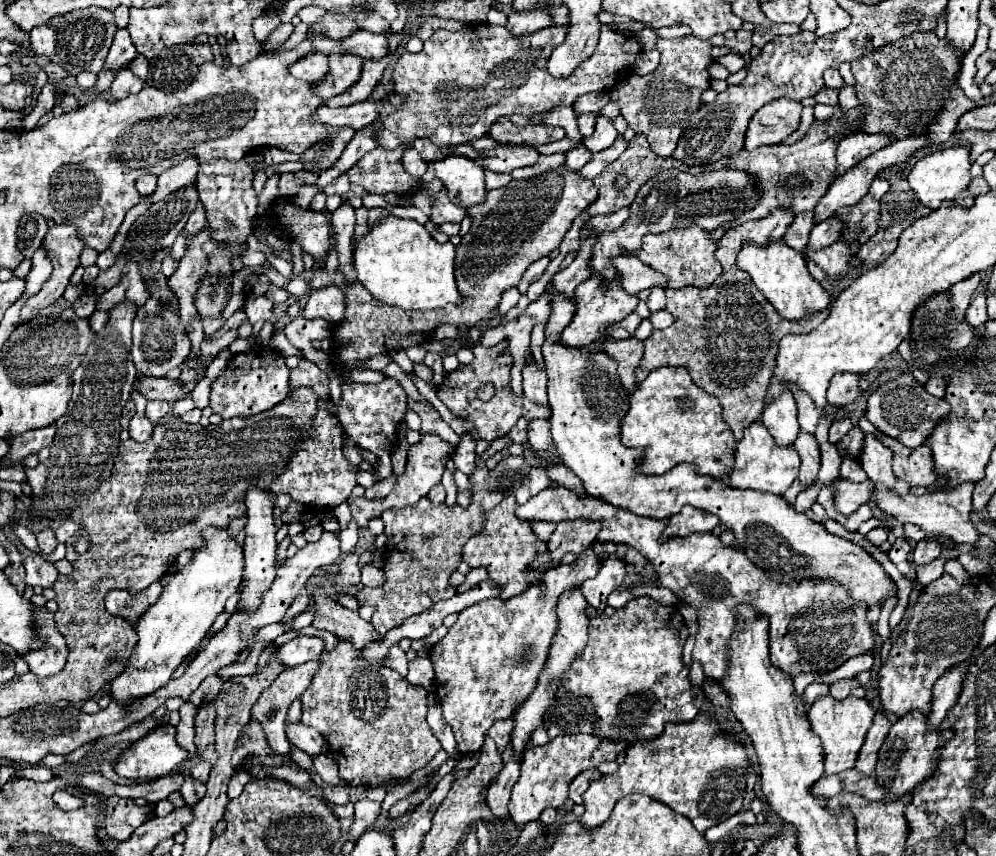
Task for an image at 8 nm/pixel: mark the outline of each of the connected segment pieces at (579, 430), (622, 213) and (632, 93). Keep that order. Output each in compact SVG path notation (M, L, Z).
M552 282L546 284L546 292L550 292L552 314L546 322L542 354L544 368L548 372L552 438L562 456L562 464L582 480L588 496L604 498L612 506L656 520L678 514L686 504L716 514L726 528L734 530L736 544L746 552L746 556L776 582L798 582L816 576L834 578L850 590L856 602L862 600L868 606L882 604L896 592L894 580L868 552L854 542L830 534L822 524L796 512L776 494L736 490L724 480L700 476L692 464L674 466L662 476L638 472L642 450L626 448L620 440L620 426L630 408L630 400L618 378L618 362L602 350L582 350L560 344L560 334L570 324L576 302L574 298L556 292Z
M626 206L626 208L620 208L616 212L610 212L610 214L594 216L592 222L584 224L584 228L590 228L590 232L594 232L594 230L600 230L600 232L604 232L604 230L616 230L616 228L620 228L626 222L628 216L630 216L630 208Z
M694 36L674 40L658 38L656 49L662 56L656 72L648 76L632 74L630 80L620 82L618 90L610 92L610 100L620 104L620 114L626 118L628 126L634 132L646 134L650 148L658 156L668 158L676 148L678 136L686 128L686 118L700 108L700 96L706 88L710 88L708 64L712 62L712 58L708 42L698 40Z

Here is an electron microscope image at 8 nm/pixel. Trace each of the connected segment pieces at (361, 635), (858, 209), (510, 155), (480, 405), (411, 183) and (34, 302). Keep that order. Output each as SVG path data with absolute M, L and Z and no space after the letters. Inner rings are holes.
M324 586L314 588L314 612L316 620L312 626L320 630L328 630L338 638L352 638L358 650L366 648L370 642L382 640L382 636L372 628L370 622L362 620L358 612L352 612L330 598Z
M864 196L856 206L840 208L836 214L846 220L846 232L842 232L842 240L846 244L864 244L878 230L880 202L872 196Z
M458 146L446 150L446 154L460 154L470 160L478 160L484 164L486 170L492 172L512 172L522 166L534 164L538 160L538 152L526 146L494 146L490 150L476 150L474 146Z
M480 342L464 344L464 346L472 350L474 360L470 364L460 364L454 372L446 374L444 380L436 386L436 394L452 410L454 416L470 420L482 440L492 442L492 440L500 438L502 434L510 432L516 426L518 418L522 418L522 416L530 422L540 420L540 418L546 420L550 416L550 406L548 404L536 404L536 402L532 402L524 396L516 396L510 390L512 356L510 356L510 350L508 350L506 342L500 342L498 346L492 346L492 348L486 348ZM486 382L492 382L496 386L496 394L494 394L492 400L482 402L482 400L476 398L476 390L478 390L478 386L482 386Z
M376 148L368 152L354 168L350 168L350 182L364 186L364 190L370 194L394 192L398 196L414 196L426 182L404 172L400 162L404 150L406 148L386 152L384 148Z
M56 224L56 226L52 226L52 228L48 230L48 234L46 234L46 238L44 238L44 248L46 248L46 252L48 252L48 256L50 256L50 260L52 260L52 264L54 264L54 270L52 270L50 278L46 280L44 288L42 288L38 294L30 296L30 298L24 302L24 306L22 306L22 310L20 310L20 320L18 320L16 326L30 322L32 318L36 318L36 314L38 314L42 308L46 308L46 306L54 304L58 298L62 298L66 286L70 284L70 276L74 274L74 270L76 270L78 264L80 264L80 254L82 254L82 250L84 250L86 246L84 246L84 242L82 242L82 238L80 238L80 234L78 234L78 230L76 230L74 226L70 226L70 224Z

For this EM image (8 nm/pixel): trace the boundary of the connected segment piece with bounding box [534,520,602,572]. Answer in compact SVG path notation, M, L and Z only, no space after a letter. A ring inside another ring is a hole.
M570 520L570 522L560 522L554 534L548 540L548 554L538 556L538 566L534 570L546 572L550 568L560 566L562 556L566 552L580 554L584 552L590 544L598 540L598 532L602 528L600 520Z

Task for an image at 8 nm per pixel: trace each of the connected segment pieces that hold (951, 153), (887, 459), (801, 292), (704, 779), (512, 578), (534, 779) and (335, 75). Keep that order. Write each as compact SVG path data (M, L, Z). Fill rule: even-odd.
M964 146L956 148L946 148L946 150L936 150L924 158L920 158L914 166L912 172L908 174L908 182L912 190L918 194L920 202L928 208L940 208L944 200L954 200L954 196L962 190L968 188L972 176L970 176L970 150Z
M866 436L866 446L862 452L862 468L866 470L868 478L874 482L888 484L894 492L900 488L900 495L909 493L911 485L905 481L898 480L892 472L892 452L878 442L874 436Z
M784 238L772 240L766 246L746 242L738 254L738 268L752 276L758 290L786 320L800 320L802 316L812 316L814 312L820 312L830 304L830 294L826 292L826 288L810 276L804 254L790 248Z
M700 712L690 722L668 722L662 734L628 746L626 760L614 774L590 782L582 796L586 812L580 822L588 828L596 828L610 818L620 796L630 792L644 792L668 804L674 812L690 818L700 834L734 816L742 808L752 760L738 738L722 738L722 732L726 730L720 728L714 714Z
M510 494L510 496L504 496L496 508L484 512L482 532L472 536L464 548L464 562L468 562L472 568L476 568L476 566L488 568L490 580L494 580L502 588L500 598L518 596L530 584L534 584L540 578L540 572L530 572L528 562L534 560L534 556L538 556L538 552L546 552L546 542L538 540L534 536L530 524L526 524L526 520L520 520L516 516L514 506L516 506L516 500Z
M566 734L556 736L544 746L534 746L524 752L520 780L512 788L510 796L510 816L516 824L526 824L538 820L546 806L560 808L568 800L570 782L584 770L596 768L600 762L612 762L626 748L626 742L612 742L608 738L598 738L592 734Z
M350 52L330 54L330 80L326 84L314 84L314 90L324 100L342 94L350 86L354 86L362 74L362 58Z

